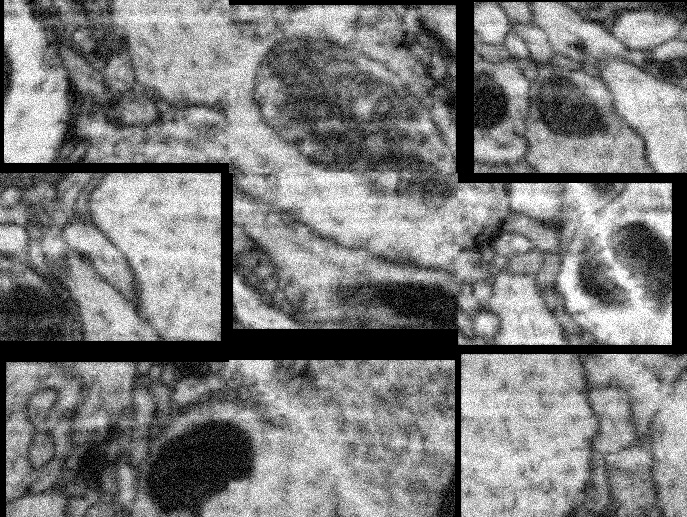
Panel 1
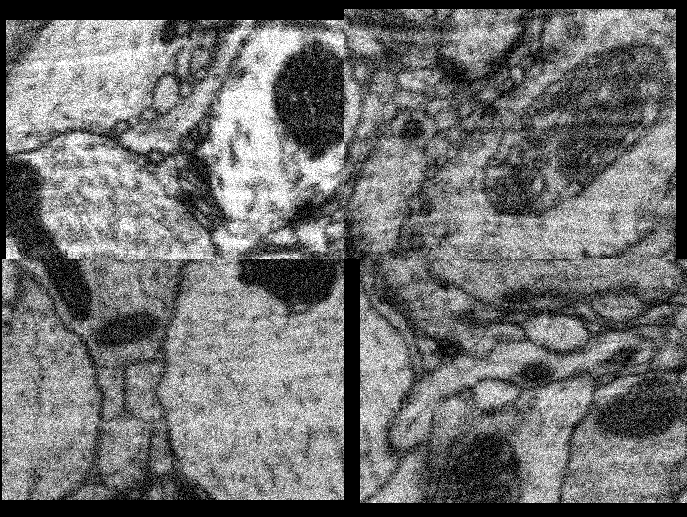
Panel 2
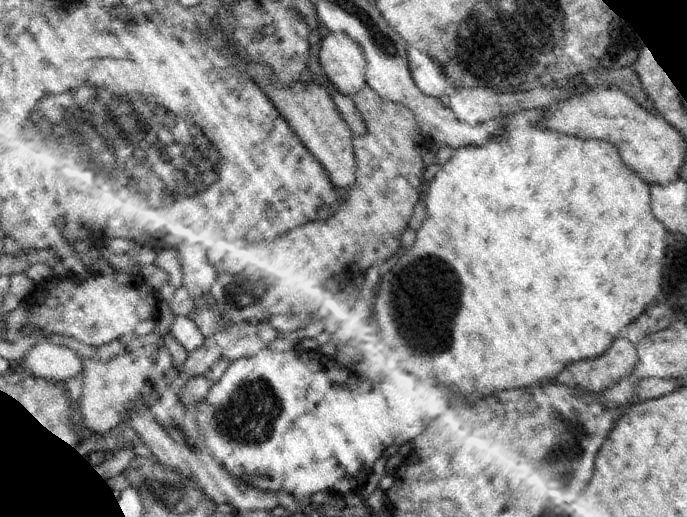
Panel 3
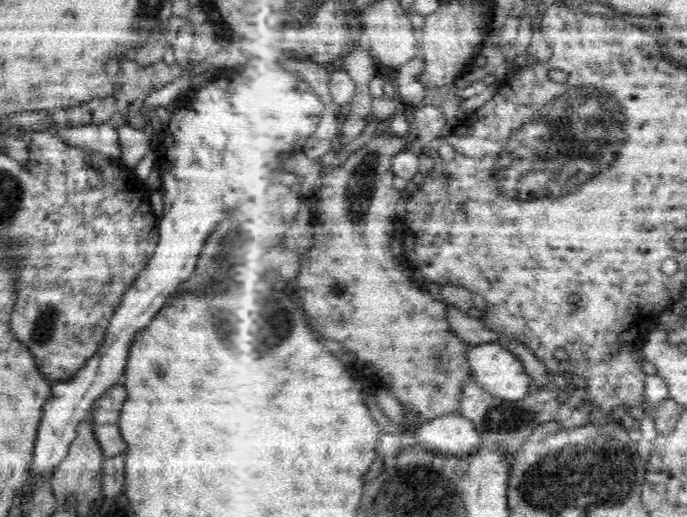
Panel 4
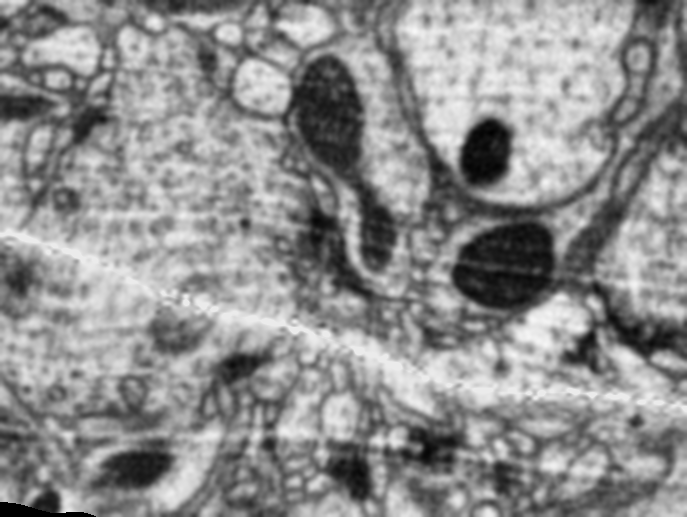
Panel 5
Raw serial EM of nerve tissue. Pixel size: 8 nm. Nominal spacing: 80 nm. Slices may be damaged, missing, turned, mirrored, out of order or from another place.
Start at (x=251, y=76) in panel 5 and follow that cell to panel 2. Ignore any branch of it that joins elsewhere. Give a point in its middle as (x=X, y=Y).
(x=562, y=332)

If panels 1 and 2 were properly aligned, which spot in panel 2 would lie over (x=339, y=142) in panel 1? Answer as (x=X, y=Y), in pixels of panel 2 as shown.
(x=584, y=148)

